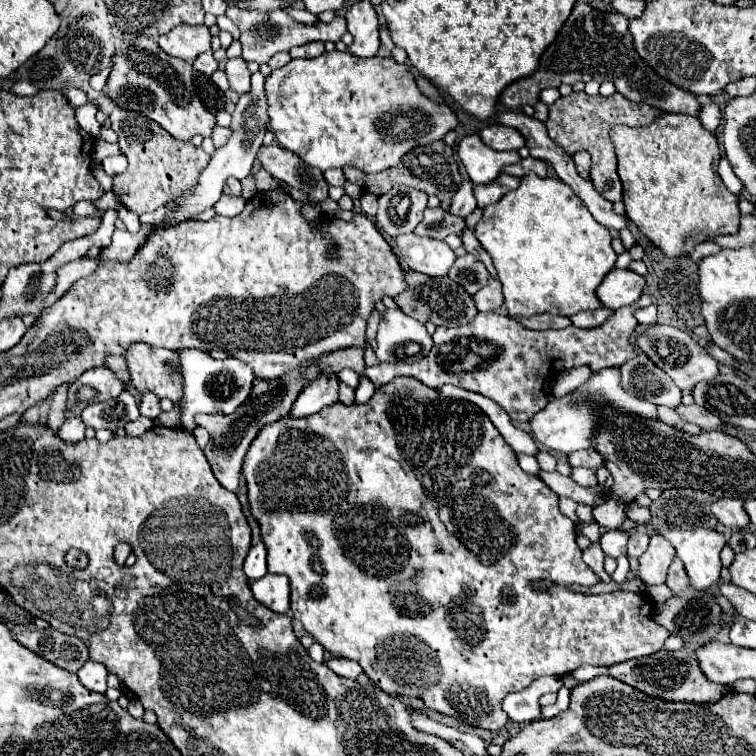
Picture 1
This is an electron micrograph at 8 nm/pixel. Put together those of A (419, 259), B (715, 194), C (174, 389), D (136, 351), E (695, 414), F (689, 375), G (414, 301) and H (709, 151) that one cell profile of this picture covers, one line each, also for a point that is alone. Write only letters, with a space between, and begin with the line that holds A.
A
B H
C D
E
F
G

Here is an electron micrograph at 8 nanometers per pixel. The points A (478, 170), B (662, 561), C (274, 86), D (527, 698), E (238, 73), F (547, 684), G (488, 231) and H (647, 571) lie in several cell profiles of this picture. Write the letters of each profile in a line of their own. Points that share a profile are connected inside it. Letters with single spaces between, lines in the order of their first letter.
A
B H
C
D F
E
G

